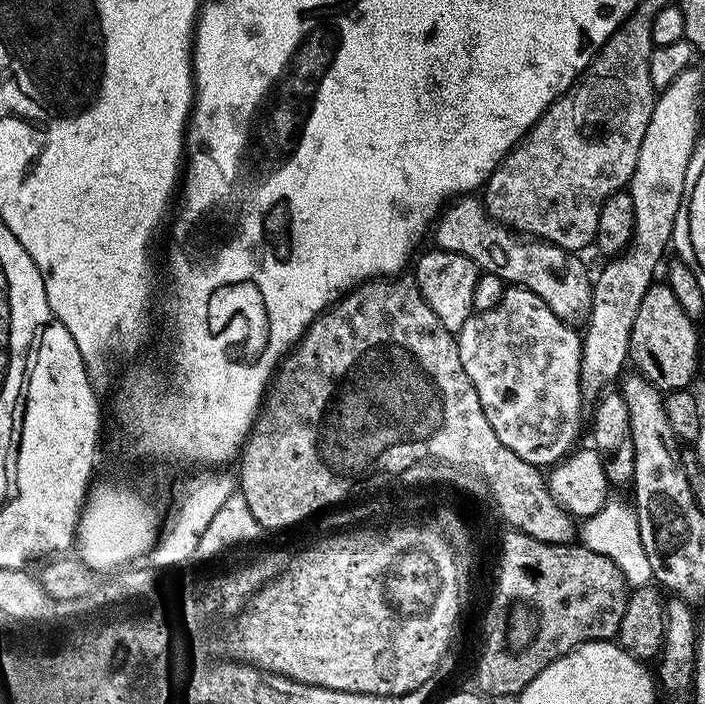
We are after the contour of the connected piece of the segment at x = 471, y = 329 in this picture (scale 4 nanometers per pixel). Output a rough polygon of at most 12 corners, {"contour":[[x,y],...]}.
{"contour":[[505,287],[458,334],[502,446],[555,465],[586,407],[581,333]]}

